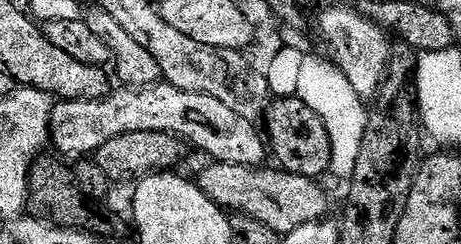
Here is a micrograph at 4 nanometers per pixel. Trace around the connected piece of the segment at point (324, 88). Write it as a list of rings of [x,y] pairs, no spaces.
[[[306,55],[303,66],[299,69],[299,90],[296,99],[303,101],[327,126],[327,134],[331,138],[332,175],[348,178],[355,170],[355,162],[359,158],[359,150],[365,137],[366,105],[355,94],[351,82],[341,73],[332,59],[323,60],[319,56]]]

